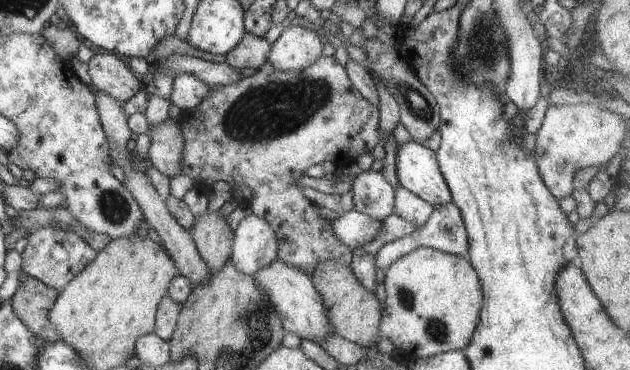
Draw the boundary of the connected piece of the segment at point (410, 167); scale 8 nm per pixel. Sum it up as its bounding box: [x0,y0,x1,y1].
[397,141,452,208]

